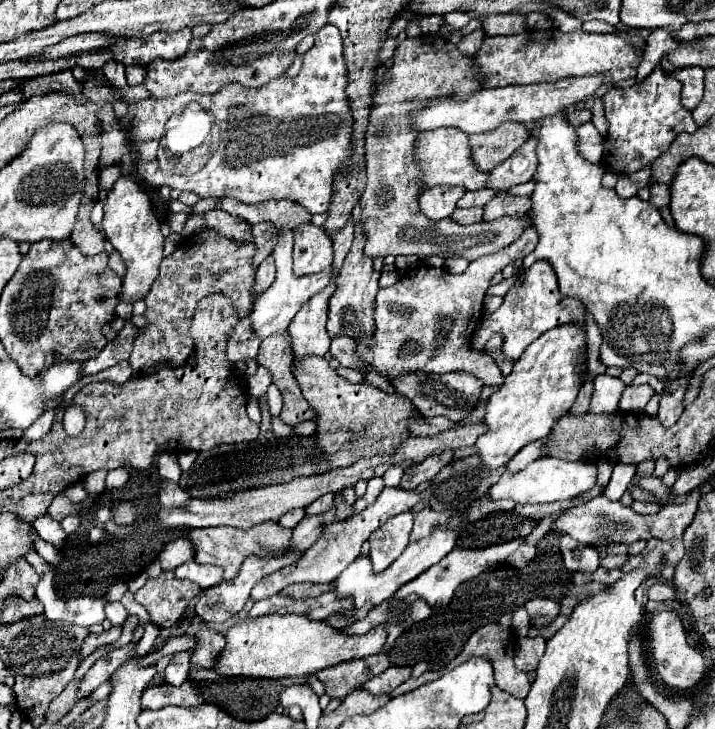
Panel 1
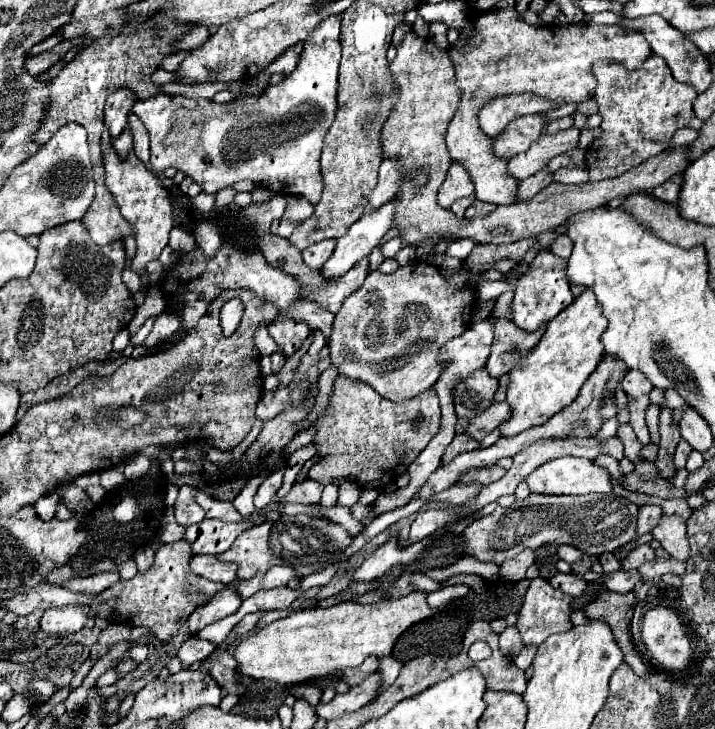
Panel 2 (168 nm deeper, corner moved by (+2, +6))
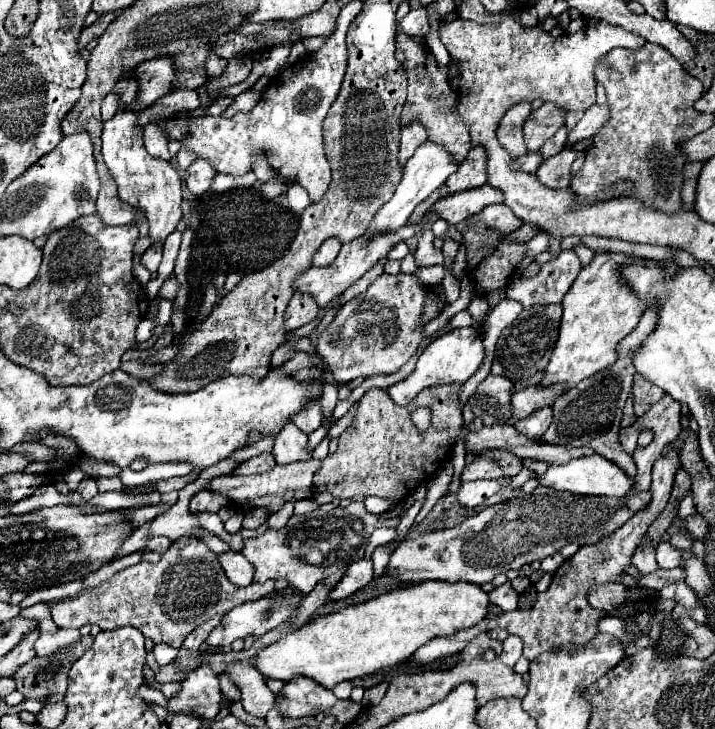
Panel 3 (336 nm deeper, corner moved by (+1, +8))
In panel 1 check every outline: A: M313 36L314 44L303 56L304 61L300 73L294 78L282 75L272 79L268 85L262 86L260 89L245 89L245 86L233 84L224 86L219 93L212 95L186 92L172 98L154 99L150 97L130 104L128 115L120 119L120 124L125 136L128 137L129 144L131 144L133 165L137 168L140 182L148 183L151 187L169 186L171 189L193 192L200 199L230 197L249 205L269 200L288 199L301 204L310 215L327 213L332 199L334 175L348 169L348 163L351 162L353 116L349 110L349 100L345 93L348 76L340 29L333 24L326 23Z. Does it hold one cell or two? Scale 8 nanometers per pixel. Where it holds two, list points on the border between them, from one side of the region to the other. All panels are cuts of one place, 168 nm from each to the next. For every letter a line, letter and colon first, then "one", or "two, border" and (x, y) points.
A: one

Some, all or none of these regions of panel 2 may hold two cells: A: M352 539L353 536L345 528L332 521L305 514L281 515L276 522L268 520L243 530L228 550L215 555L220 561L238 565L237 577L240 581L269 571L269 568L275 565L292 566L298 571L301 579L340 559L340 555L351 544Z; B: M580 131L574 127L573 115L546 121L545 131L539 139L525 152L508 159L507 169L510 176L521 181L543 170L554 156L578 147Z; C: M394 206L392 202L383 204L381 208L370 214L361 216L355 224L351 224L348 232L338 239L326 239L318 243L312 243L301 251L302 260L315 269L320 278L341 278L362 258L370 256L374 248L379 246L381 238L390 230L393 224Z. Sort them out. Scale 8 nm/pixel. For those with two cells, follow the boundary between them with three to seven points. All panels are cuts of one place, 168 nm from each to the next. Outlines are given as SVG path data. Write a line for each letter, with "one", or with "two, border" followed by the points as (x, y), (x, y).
A: one
B: two, border (573, 127), (571, 126), (553, 133), (544, 132)
C: two, border (337, 239), (333, 252), (317, 273)

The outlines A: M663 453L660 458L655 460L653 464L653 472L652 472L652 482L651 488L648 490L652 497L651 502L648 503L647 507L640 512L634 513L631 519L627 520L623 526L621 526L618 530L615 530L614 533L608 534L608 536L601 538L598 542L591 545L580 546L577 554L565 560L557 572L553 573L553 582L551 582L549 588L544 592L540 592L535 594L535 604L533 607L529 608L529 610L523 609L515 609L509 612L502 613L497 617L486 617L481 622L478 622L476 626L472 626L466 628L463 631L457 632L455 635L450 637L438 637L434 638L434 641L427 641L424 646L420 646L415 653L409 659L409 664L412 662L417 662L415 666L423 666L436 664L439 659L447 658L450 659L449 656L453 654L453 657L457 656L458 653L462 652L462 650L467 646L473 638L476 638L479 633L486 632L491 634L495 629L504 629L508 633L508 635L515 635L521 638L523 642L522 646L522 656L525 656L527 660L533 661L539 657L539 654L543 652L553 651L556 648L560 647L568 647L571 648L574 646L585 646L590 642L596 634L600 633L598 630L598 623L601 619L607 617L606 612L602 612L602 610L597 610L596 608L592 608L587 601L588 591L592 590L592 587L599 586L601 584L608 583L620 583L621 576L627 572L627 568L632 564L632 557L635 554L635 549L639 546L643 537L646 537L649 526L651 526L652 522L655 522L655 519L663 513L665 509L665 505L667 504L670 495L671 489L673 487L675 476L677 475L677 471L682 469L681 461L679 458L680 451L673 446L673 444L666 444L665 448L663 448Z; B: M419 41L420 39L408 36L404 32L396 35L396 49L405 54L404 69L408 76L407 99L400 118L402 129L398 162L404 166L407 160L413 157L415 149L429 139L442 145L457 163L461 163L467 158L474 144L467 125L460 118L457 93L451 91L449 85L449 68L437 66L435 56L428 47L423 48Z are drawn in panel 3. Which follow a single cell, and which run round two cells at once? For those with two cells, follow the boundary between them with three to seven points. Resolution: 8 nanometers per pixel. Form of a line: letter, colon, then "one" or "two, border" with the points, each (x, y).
A: one
B: two, border (402, 127), (409, 121), (416, 120), (426, 131), (428, 138)

